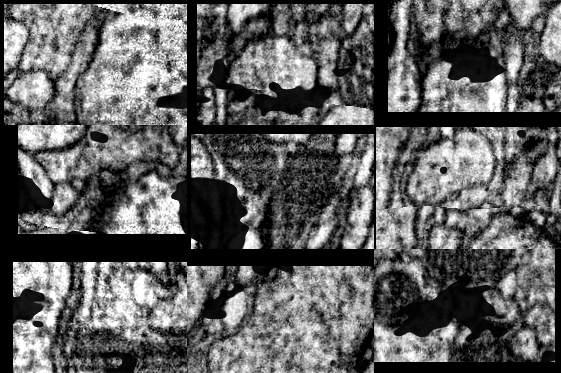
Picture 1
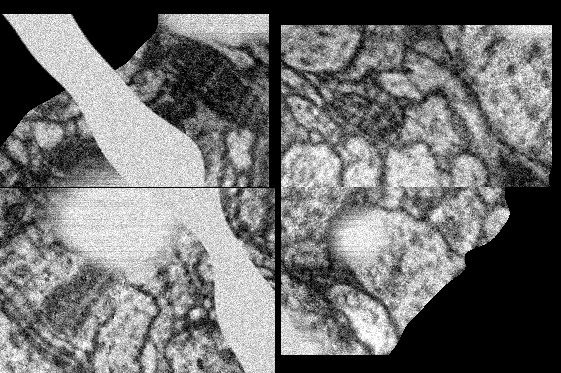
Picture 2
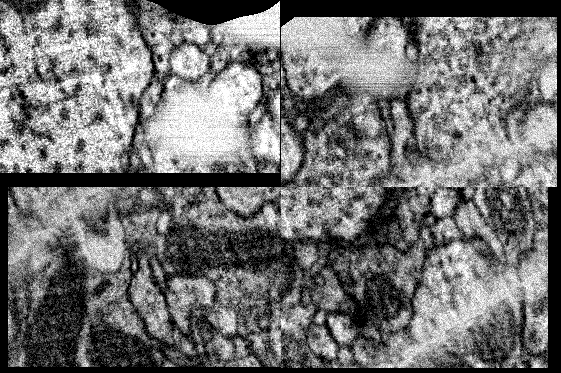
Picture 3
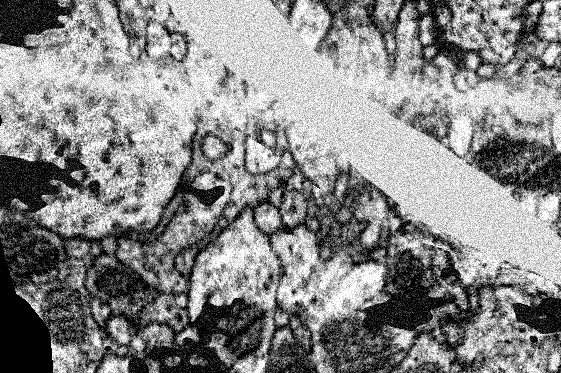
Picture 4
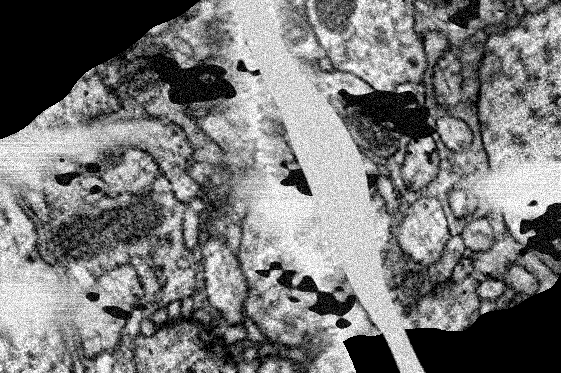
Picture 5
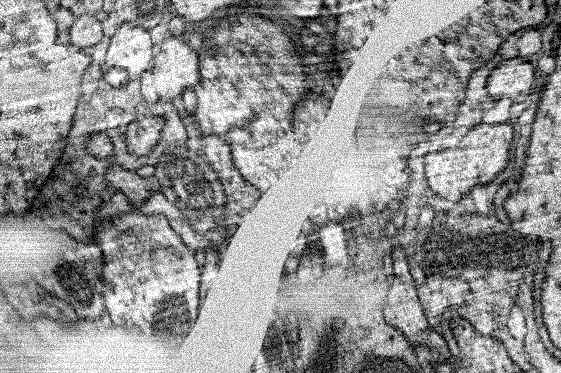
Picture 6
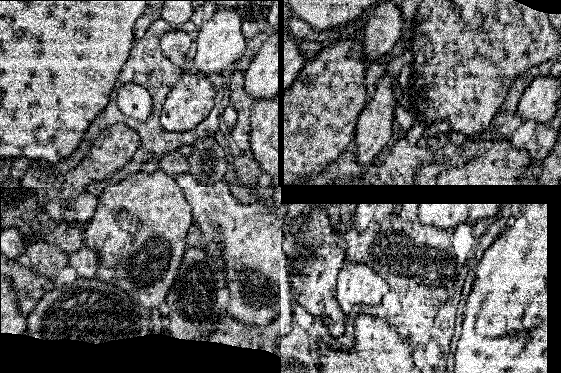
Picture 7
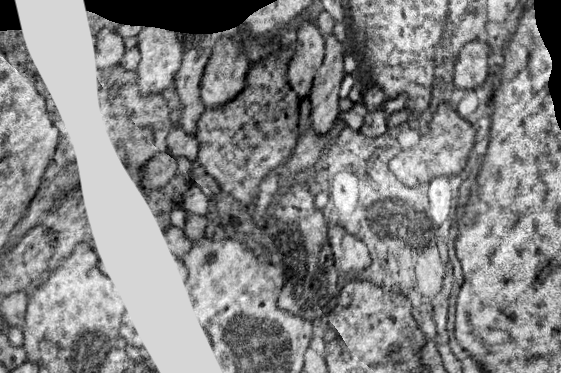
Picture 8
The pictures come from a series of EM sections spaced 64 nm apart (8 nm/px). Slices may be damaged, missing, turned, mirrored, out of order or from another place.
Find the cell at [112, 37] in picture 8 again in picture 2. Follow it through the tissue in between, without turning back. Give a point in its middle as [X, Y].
[468, 174]

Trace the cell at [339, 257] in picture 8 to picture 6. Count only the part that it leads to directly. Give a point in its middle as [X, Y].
[439, 294]

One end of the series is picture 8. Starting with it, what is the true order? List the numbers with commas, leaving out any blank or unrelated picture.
8, 4, 7, 5, 6, 3, 1, 2

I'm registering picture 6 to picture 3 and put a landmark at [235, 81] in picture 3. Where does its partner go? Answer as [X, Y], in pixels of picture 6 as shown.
[128, 47]

